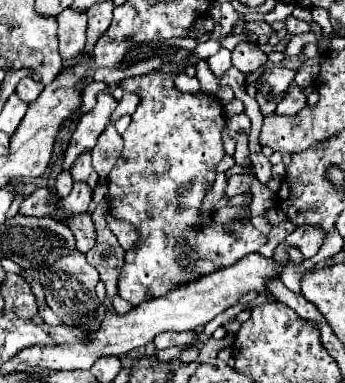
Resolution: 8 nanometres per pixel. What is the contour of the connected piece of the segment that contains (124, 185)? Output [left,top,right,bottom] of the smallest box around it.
[108,74,266,306]

